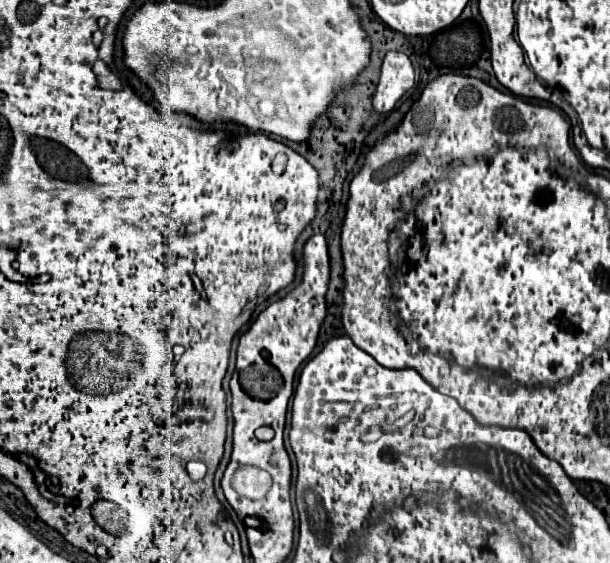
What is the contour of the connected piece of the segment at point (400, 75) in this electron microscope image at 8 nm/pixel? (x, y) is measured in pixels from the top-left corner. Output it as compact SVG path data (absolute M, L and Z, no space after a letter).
M388 52L380 68L380 82L376 86L372 104L378 112L390 112L394 104L414 86L414 68L404 52Z

